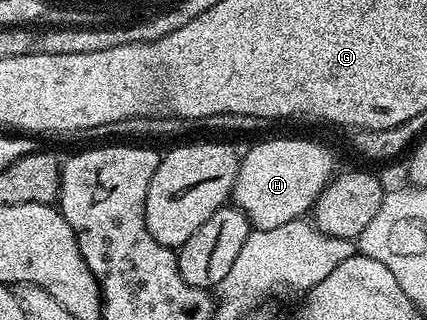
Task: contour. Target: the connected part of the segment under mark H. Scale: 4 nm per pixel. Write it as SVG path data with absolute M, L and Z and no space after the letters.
M264 139L256 143L248 152L243 152L240 160L240 172L236 174L236 183L232 186L230 199L246 216L255 230L277 228L286 222L294 222L305 216L316 202L316 198L334 178L337 170L332 155L320 143L312 139Z

